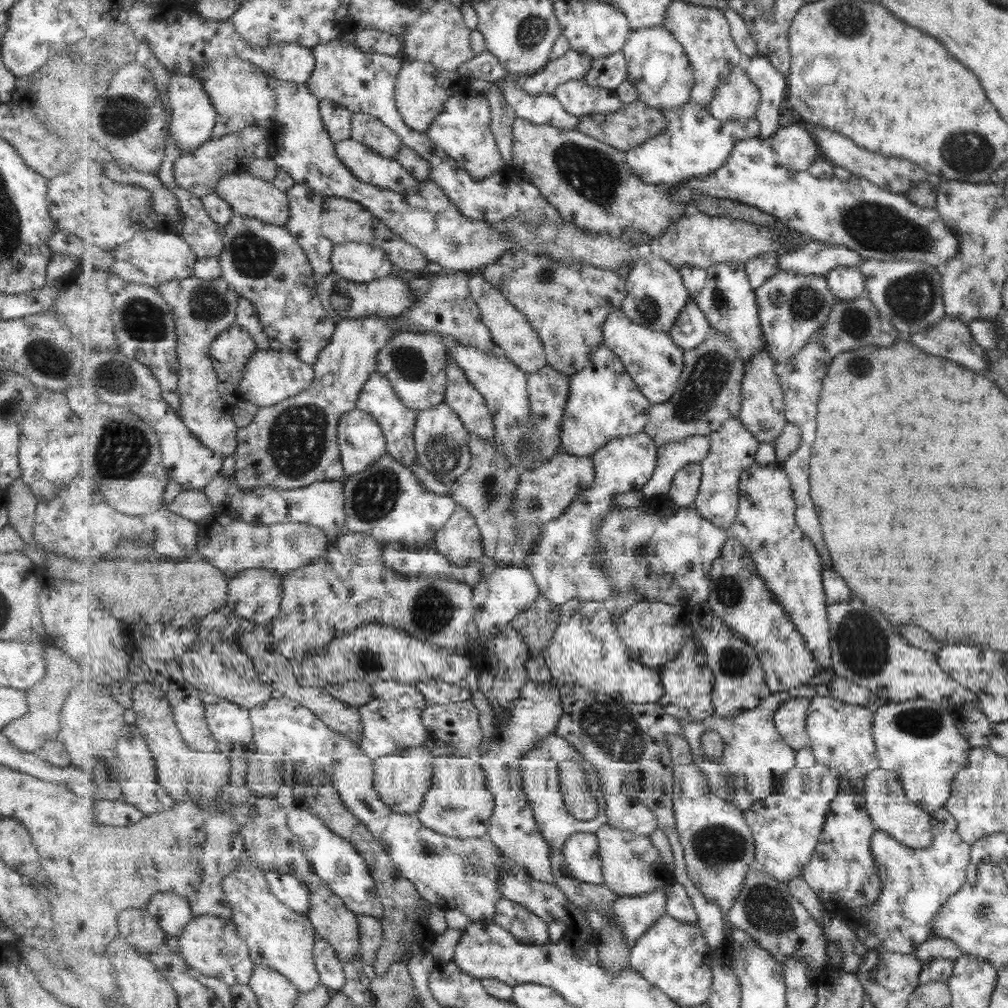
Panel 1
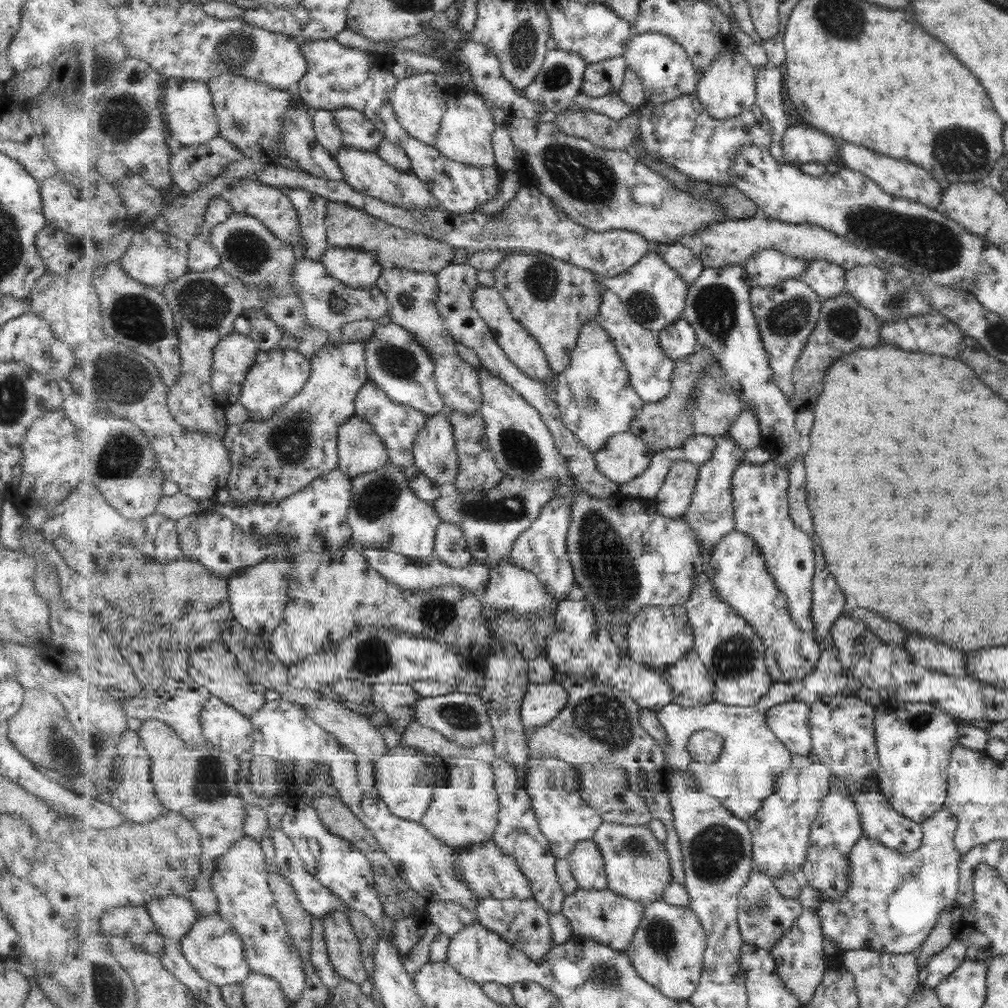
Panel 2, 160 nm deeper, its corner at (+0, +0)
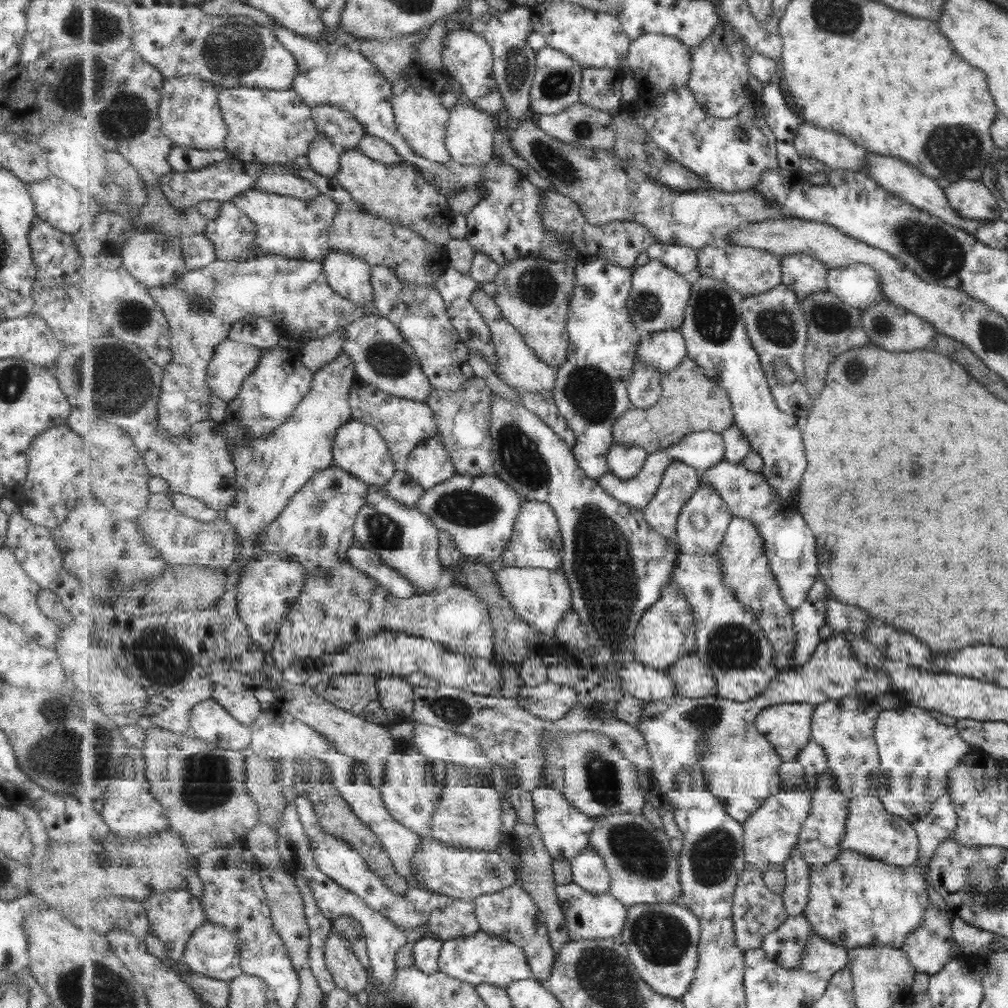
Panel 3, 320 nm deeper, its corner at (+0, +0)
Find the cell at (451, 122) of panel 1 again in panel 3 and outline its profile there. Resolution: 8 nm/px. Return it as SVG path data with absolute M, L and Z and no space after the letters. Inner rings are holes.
M461 98L450 111L446 146L453 161L469 166L484 166L494 157L496 124L495 115L485 112Z

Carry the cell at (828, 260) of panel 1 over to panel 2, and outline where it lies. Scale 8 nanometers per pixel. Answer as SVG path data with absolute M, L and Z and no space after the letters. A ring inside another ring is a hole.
M763 250L745 265L753 287L771 287L789 278L800 278L811 261L797 259L777 250Z

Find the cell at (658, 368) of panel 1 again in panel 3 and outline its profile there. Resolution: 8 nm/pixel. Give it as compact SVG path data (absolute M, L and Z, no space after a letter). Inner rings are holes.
M639 353L635 356L628 391L633 407L647 409L655 406L661 398L664 373L643 363Z

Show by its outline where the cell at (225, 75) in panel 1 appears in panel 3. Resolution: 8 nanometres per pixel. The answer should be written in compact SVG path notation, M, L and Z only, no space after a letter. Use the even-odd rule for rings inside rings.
M239 86L220 88L220 109L228 124L226 148L237 159L259 164L295 164L295 158L308 156L318 137L312 107L294 89L271 90Z

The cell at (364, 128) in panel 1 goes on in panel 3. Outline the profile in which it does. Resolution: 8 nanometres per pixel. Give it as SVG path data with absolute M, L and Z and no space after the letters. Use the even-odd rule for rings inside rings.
M331 105L312 107L319 133L326 134L342 150L357 148L365 136L365 127L347 110Z

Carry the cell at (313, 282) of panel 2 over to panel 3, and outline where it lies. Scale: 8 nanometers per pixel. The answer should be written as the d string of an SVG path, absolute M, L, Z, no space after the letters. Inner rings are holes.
M261 255L247 262L218 259L205 268L188 271L177 285L149 287L151 297L161 306L168 318L172 333L170 349L173 351L173 362L164 369L162 395L157 404L159 430L165 431L171 437L178 437L185 434L191 424L210 419L210 398L215 392L212 392L208 383L209 364L216 352L216 346L227 340L231 326L246 315L269 319L279 332L293 337L302 344L316 338L325 338L337 332L337 328L344 328L345 325L364 316L377 314L375 302L360 306L333 291L322 264L282 255Z

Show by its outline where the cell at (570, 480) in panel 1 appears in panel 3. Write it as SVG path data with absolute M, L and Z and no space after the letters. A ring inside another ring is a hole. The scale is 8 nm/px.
M456 473L448 481L431 489L426 489L425 496L417 502L417 508L426 514L441 531L448 532L457 543L457 548L467 557L477 557L479 560L492 568L502 566L502 554L512 537L515 521L517 520L524 500L517 494L517 491L509 486L508 482L499 478L497 474L470 477L463 473Z

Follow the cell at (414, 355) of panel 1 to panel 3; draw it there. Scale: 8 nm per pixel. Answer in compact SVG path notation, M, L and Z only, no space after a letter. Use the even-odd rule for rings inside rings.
M379 314L367 315L345 325L344 338L341 350L355 363L359 378L389 394L417 402L428 402L432 383L421 369L416 350L394 322Z

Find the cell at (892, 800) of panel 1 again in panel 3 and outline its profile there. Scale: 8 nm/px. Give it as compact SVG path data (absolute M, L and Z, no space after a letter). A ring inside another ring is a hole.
M875 795L857 796L851 799L846 824L843 850L860 852L867 858L887 862L893 866L909 866L917 858L917 838L905 819L891 814Z

